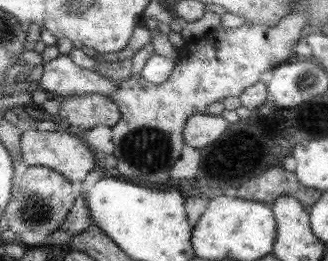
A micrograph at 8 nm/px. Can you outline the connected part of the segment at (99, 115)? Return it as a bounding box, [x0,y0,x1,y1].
[60,94,122,130]

